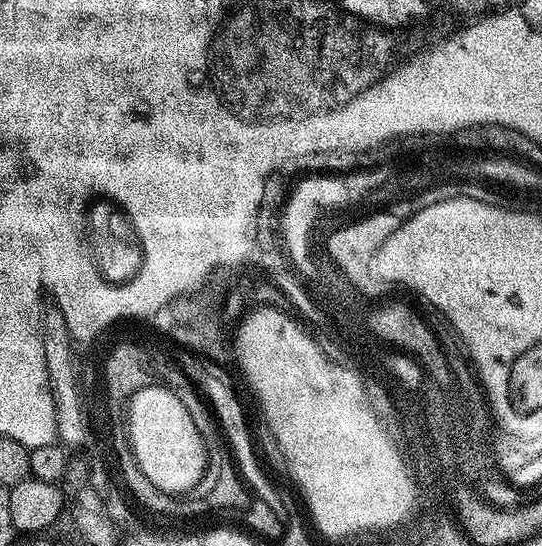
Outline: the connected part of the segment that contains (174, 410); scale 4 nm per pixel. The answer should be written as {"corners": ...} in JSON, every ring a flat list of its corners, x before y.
{"corners":[[165,387,139,389,128,403,126,429,132,453,142,474,160,491,190,493,206,475,203,438,189,411]]}

